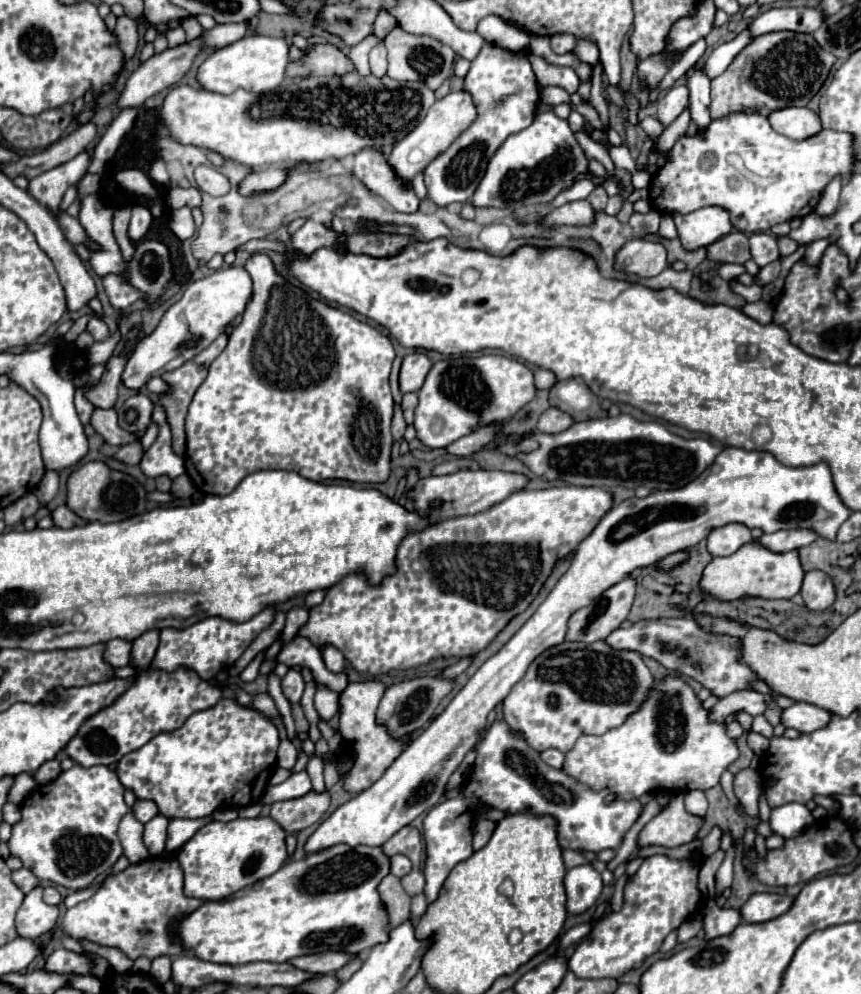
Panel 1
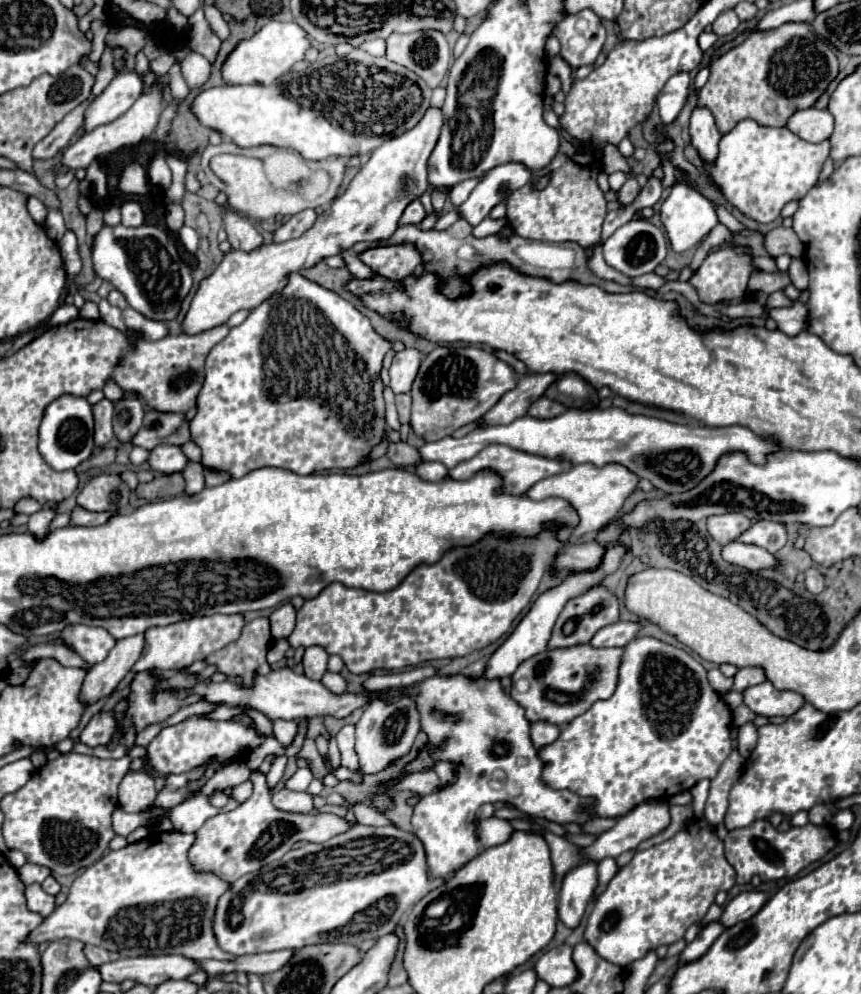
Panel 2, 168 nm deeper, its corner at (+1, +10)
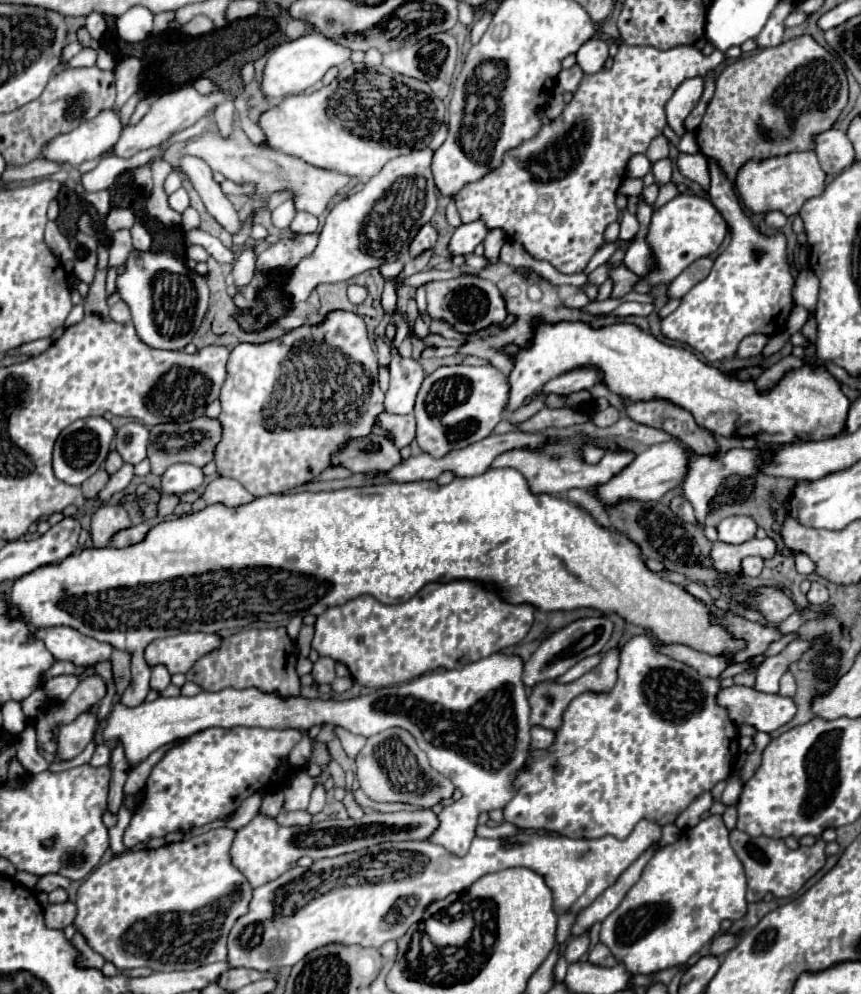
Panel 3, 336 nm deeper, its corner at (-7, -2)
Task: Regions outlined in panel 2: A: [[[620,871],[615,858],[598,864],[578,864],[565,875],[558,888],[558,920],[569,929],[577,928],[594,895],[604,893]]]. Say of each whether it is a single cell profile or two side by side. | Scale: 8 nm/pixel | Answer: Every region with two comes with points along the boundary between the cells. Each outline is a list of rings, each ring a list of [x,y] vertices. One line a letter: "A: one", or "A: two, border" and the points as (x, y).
A: two, border (597, 864), (596, 879), (594, 894)

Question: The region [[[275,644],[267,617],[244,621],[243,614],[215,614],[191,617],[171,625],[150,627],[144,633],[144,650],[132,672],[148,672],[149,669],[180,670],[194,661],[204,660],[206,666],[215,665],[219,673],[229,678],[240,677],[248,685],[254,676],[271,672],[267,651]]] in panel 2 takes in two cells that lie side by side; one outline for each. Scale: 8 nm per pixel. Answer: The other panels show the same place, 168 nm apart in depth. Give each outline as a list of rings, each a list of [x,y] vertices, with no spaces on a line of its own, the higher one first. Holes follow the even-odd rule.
[[[215,614],[191,617],[171,625],[150,627],[144,633],[144,650],[132,672],[148,672],[149,669],[180,670],[194,661],[205,660],[211,653],[216,653],[241,636],[244,621],[243,614]]]
[[[257,617],[252,621],[245,622],[242,626],[241,636],[237,641],[232,641],[216,653],[211,653],[205,657],[206,666],[215,665],[219,673],[227,675],[229,678],[240,677],[243,683],[248,685],[252,682],[254,676],[266,675],[271,672],[271,661],[267,660],[267,651],[275,644],[274,637],[270,630],[270,621],[267,617]]]

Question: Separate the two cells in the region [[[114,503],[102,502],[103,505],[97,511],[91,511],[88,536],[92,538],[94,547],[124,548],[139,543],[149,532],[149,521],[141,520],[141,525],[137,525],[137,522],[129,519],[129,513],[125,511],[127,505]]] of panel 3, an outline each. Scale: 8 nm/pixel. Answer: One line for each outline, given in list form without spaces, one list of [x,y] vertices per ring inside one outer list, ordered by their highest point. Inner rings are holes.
[[[116,502],[105,503],[97,509],[91,511],[90,530],[88,536],[93,540],[93,546],[100,548],[110,546],[113,534],[120,529],[133,526],[134,520],[129,519],[129,513],[125,511],[127,505]]]
[[[141,520],[141,525],[137,525],[137,522],[133,523],[133,526],[125,529],[120,529],[117,533],[113,534],[112,540],[110,540],[110,546],[117,548],[124,548],[129,545],[139,543],[139,541],[145,538],[151,523],[149,521]]]

